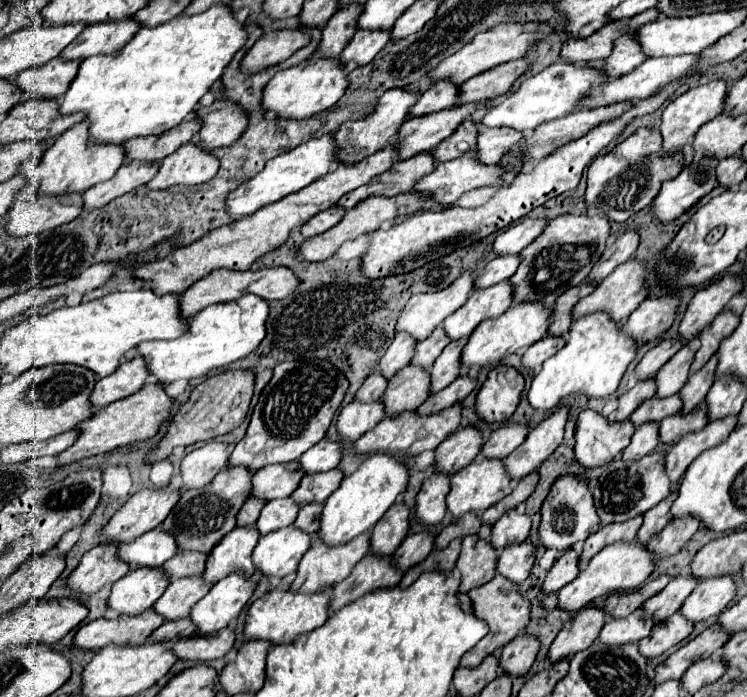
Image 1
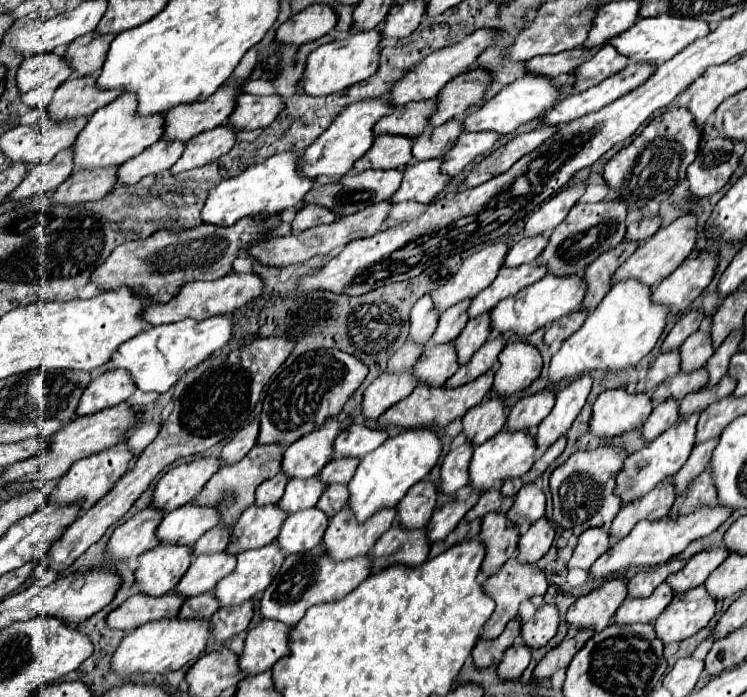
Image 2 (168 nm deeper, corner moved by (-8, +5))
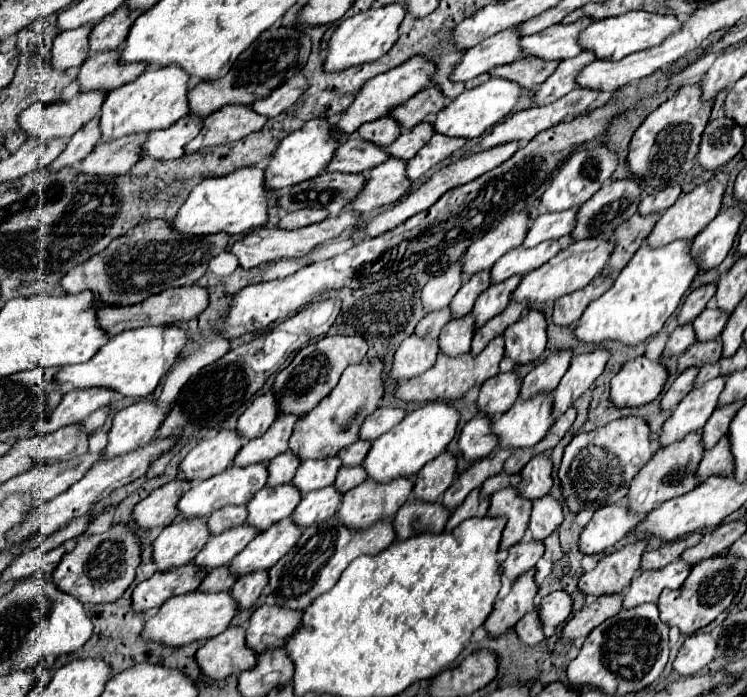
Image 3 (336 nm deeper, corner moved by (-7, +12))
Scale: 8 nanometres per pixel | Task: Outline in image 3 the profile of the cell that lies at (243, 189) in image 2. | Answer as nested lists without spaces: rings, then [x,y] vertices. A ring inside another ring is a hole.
[[[243,166],[235,172],[229,172],[227,176],[213,176],[213,178],[205,178],[199,186],[195,186],[189,194],[189,198],[185,200],[185,204],[179,208],[177,218],[173,220],[173,228],[177,228],[183,234],[217,234],[217,232],[227,232],[227,234],[245,234],[247,230],[259,228],[267,224],[269,218],[269,208],[277,206],[279,200],[279,192],[277,190],[269,190],[265,184],[265,168],[257,168],[257,166]]]

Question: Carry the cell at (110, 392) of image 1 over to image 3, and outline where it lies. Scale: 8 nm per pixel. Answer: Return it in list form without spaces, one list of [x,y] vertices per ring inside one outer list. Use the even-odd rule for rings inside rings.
[[[85,388],[85,390],[71,390],[71,392],[67,392],[65,396],[63,396],[63,400],[61,400],[61,404],[55,408],[55,412],[47,418],[47,420],[41,420],[37,426],[35,426],[35,430],[33,432],[37,432],[37,434],[47,434],[47,432],[51,432],[51,430],[59,430],[59,428],[63,428],[63,426],[69,426],[69,424],[75,424],[75,422],[83,422],[89,414],[93,414],[97,408],[101,408],[101,406],[107,406],[113,398],[115,398],[115,390],[111,390],[111,388]]]

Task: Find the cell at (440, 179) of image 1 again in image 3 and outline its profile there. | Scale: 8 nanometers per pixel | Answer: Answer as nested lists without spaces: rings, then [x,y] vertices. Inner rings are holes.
[[[389,158],[367,172],[367,186],[351,204],[351,210],[363,214],[375,208],[395,204],[411,192],[413,180],[407,178],[407,162]]]

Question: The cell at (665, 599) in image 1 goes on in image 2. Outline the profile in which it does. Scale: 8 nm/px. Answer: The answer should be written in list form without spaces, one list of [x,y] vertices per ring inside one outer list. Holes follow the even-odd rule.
[[[720,545],[720,547],[710,547],[700,551],[698,555],[694,555],[684,569],[680,569],[678,573],[670,575],[666,579],[666,583],[674,589],[674,591],[688,591],[690,587],[698,587],[702,585],[708,575],[730,555],[730,551]]]

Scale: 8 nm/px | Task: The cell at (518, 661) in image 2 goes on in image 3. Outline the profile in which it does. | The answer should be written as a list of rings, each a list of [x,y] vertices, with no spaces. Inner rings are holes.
[[[537,608],[531,610],[523,620],[519,620],[515,624],[515,632],[519,636],[519,640],[525,644],[525,646],[537,646],[545,636],[543,636],[543,630],[541,630],[541,622],[537,618]]]

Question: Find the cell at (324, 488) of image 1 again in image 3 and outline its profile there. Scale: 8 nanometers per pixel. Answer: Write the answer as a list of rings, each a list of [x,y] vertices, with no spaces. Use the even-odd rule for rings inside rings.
[[[357,440],[357,442],[353,442],[351,446],[343,448],[343,450],[339,452],[339,458],[341,458],[343,466],[359,466],[359,464],[365,460],[369,448],[371,448],[371,442]]]

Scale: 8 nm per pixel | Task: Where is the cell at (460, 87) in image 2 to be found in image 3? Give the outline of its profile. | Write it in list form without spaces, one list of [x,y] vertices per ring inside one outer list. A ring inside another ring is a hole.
[[[429,86],[421,92],[417,92],[413,98],[409,98],[403,106],[395,108],[391,114],[395,120],[399,120],[401,128],[411,130],[413,126],[425,122],[427,118],[435,116],[439,110],[443,110],[447,98],[437,86]]]

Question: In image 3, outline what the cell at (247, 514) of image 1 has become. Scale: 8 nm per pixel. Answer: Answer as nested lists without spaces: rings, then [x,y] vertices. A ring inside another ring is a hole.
[[[287,450],[283,452],[283,456],[277,456],[277,460],[271,460],[269,466],[267,466],[267,472],[269,472],[269,478],[267,478],[267,488],[275,488],[275,486],[281,486],[281,484],[287,484],[291,482],[291,478],[295,476],[295,470],[299,466],[299,458]]]

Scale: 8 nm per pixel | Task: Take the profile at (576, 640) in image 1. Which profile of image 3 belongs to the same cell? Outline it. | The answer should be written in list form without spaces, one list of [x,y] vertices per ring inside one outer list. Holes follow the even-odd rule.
[[[635,542],[605,556],[595,566],[595,570],[585,572],[579,578],[579,590],[585,596],[595,596],[595,598],[621,594],[631,584],[631,578],[639,570],[639,560],[643,550],[645,542]]]

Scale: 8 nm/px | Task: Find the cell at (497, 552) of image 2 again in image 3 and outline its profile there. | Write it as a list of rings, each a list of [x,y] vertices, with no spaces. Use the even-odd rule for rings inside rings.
[[[503,488],[491,496],[489,504],[489,516],[505,516],[507,524],[501,536],[499,550],[507,550],[513,544],[521,542],[527,524],[529,524],[529,514],[531,514],[531,500],[519,498],[515,488]]]

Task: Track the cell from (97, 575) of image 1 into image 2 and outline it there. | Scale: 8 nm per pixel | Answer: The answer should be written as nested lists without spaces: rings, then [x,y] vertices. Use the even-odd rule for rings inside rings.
[[[146,507],[132,515],[126,523],[114,529],[106,553],[112,559],[130,559],[156,547],[160,543],[156,539],[156,527],[160,525],[164,513],[166,511],[156,507]]]

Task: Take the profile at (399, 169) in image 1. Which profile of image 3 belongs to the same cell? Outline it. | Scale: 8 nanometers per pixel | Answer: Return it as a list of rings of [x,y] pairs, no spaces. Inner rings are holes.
[[[323,172],[311,180],[305,180],[301,184],[295,184],[291,188],[285,188],[279,192],[279,208],[287,208],[289,212],[301,210],[301,208],[327,208],[331,216],[339,216],[349,208],[349,204],[363,192],[365,188],[365,176],[363,174],[343,174],[343,172]]]

